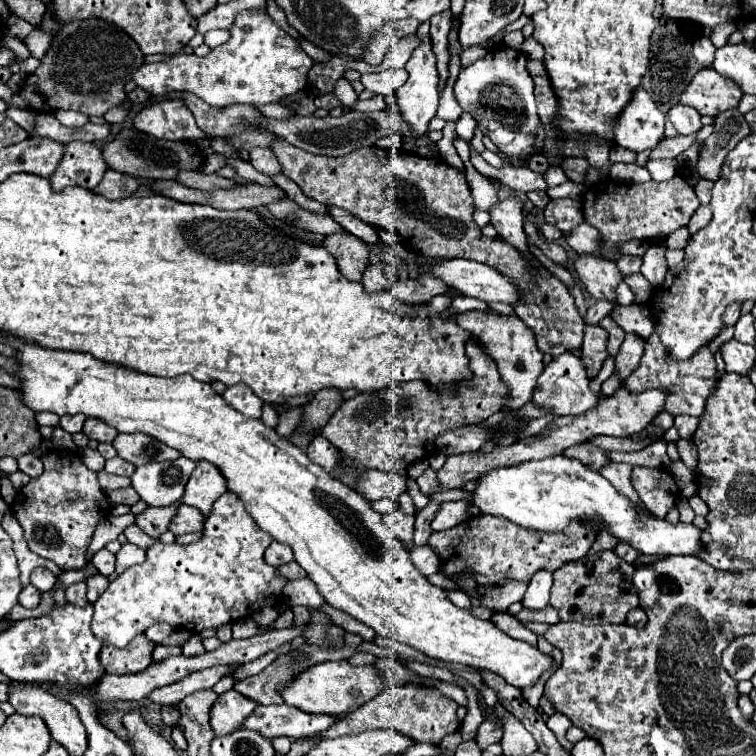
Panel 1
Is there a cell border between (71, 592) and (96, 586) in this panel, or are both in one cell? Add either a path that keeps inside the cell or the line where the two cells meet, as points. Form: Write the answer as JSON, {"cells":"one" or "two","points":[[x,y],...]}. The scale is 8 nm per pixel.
{"cells":"two","points":[[85,581],[87,585],[86,595],[90,603]]}

